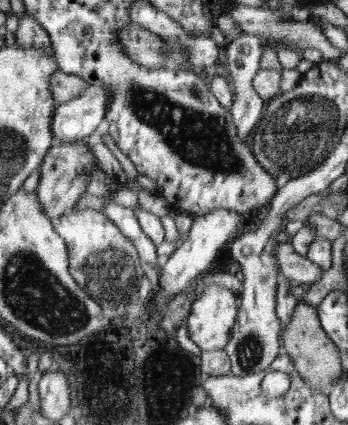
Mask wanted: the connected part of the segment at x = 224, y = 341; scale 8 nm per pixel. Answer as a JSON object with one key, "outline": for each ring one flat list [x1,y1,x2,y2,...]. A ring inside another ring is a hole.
{"outline":[[216,284,206,286,192,303,190,315,187,317,190,339,201,351,225,350,234,332,239,307,238,297,232,290]]}

